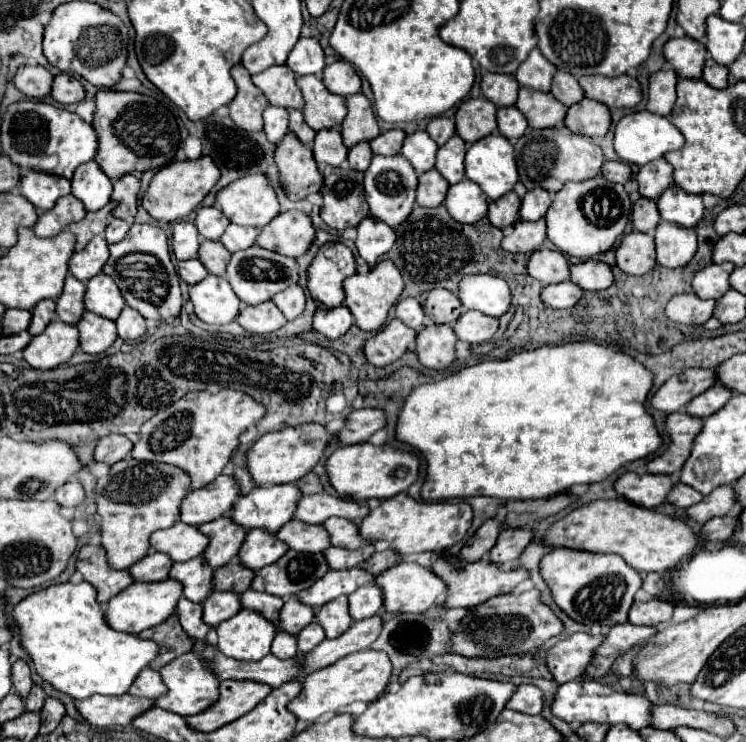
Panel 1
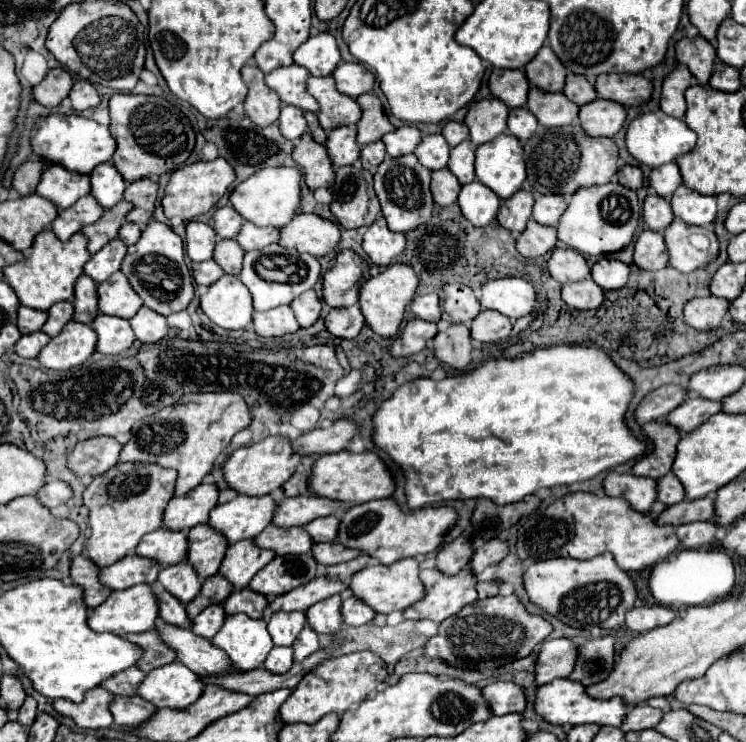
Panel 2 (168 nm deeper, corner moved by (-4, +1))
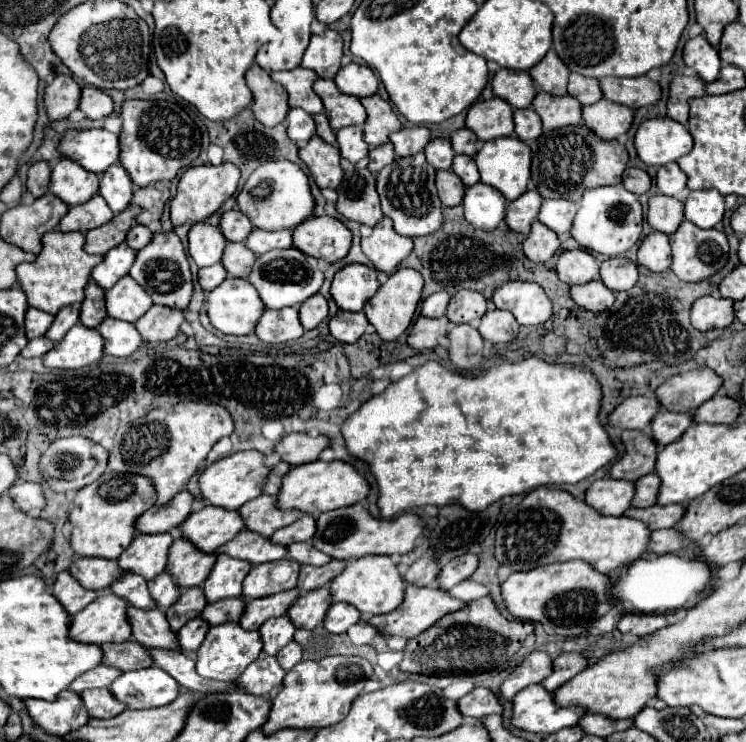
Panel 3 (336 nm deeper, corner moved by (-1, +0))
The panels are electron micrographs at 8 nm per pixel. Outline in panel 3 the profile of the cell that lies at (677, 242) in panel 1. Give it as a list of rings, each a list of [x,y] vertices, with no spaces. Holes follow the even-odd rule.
[[[683,221],[679,229],[669,237],[673,247],[673,273],[687,283],[697,283],[719,273],[729,261],[729,243],[721,229],[699,229],[691,221]]]

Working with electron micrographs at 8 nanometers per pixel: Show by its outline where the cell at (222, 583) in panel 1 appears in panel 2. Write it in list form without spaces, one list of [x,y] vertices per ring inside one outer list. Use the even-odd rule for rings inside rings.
[[[216,574],[216,576],[206,578],[204,584],[202,584],[200,594],[198,594],[198,596],[196,596],[188,606],[186,606],[188,616],[194,618],[194,616],[200,614],[206,606],[224,602],[232,592],[234,592],[234,586],[232,586],[232,584],[230,584],[222,574]]]

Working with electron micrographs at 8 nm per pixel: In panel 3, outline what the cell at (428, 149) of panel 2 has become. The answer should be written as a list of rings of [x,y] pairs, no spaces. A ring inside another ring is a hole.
[[[445,137],[431,139],[425,147],[425,157],[427,157],[427,163],[433,165],[435,169],[449,169],[451,161],[455,157],[451,141]]]

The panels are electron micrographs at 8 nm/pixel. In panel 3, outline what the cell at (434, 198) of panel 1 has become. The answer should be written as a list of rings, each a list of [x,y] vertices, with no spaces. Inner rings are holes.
[[[437,171],[437,191],[445,207],[455,207],[463,201],[465,185],[453,171]]]

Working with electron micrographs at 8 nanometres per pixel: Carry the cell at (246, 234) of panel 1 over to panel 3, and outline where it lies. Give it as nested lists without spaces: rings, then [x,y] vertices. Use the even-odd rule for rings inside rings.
[[[253,229],[251,235],[245,239],[245,245],[255,255],[263,255],[263,251],[293,247],[293,235],[291,235],[291,231],[263,231],[263,229]]]

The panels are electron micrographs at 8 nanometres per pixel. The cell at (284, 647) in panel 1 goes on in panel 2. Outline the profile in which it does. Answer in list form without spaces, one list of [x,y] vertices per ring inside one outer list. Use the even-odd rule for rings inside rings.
[[[274,646],[264,662],[266,670],[270,672],[276,672],[276,674],[282,674],[286,670],[290,670],[290,666],[294,664],[294,656],[292,656],[292,648],[290,646]]]

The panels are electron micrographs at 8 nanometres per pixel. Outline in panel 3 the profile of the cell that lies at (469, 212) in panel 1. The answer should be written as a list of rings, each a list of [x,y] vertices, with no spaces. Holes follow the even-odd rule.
[[[479,181],[467,187],[463,197],[463,209],[465,209],[465,219],[473,227],[491,231],[505,217],[505,199],[499,189]]]

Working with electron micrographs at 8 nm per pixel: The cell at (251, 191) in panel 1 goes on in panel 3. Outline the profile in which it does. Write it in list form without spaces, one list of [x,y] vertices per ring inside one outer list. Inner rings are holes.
[[[271,161],[259,165],[243,185],[241,193],[237,195],[237,203],[255,227],[267,231],[293,229],[299,223],[303,223],[307,217],[311,217],[315,209],[309,177],[301,171],[297,163],[291,161]]]

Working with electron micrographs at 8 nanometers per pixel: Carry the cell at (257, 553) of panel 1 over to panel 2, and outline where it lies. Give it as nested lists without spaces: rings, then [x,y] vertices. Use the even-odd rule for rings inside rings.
[[[248,538],[246,542],[236,542],[234,546],[228,546],[220,572],[234,584],[236,590],[242,590],[248,586],[252,576],[260,572],[266,564],[270,564],[274,558],[274,552],[254,546],[254,540]]]

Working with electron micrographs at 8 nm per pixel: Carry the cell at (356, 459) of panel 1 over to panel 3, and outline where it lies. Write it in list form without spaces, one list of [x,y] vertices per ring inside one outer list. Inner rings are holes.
[[[311,461],[305,465],[291,467],[281,481],[281,489],[277,493],[277,507],[279,509],[297,509],[301,513],[313,515],[315,511],[333,511],[339,507],[349,507],[355,503],[365,501],[369,495],[369,483],[349,465],[343,461]]]

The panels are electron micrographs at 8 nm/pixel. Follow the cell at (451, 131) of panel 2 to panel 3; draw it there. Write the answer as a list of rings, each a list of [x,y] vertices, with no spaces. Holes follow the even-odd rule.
[[[467,127],[455,131],[455,133],[451,135],[451,143],[453,143],[455,153],[465,153],[465,155],[469,155],[469,157],[475,157],[477,151],[479,151],[479,147],[477,147],[477,137],[475,137],[475,133],[473,133],[471,129],[467,129]]]

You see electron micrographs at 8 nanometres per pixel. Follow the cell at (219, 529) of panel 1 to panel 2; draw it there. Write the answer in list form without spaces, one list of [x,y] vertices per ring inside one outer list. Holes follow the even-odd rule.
[[[198,524],[188,532],[190,540],[190,550],[188,550],[188,560],[200,574],[200,578],[208,578],[218,574],[224,554],[228,550],[226,538],[218,538],[214,530],[206,524]]]

